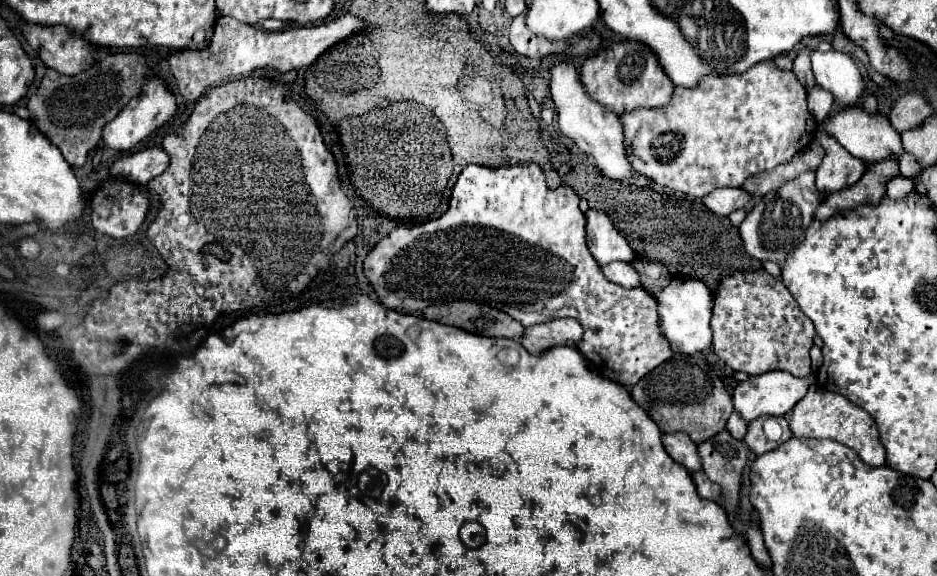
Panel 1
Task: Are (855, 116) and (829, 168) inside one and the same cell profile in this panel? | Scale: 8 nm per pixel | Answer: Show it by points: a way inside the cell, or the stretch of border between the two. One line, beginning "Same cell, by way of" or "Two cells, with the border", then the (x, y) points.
Two cells, with the border (820, 124), (826, 135), (835, 138), (847, 152), (850, 152), (858, 159), (864, 160), (868, 165)

